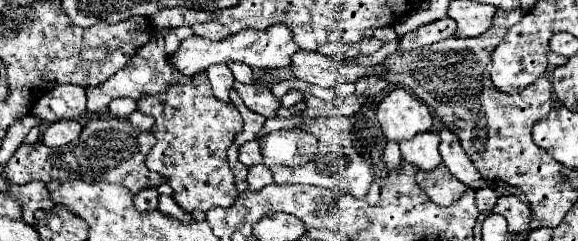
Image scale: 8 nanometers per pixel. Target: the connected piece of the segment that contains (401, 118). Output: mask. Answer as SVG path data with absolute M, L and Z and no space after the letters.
M395 88L391 90L387 96L383 96L383 100L377 106L377 120L381 124L381 130L385 134L387 140L411 140L417 132L425 132L431 128L431 114L429 108L419 102L417 98L413 98L409 92L405 92L403 88Z

